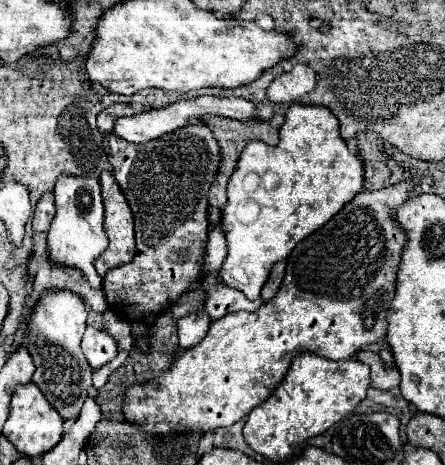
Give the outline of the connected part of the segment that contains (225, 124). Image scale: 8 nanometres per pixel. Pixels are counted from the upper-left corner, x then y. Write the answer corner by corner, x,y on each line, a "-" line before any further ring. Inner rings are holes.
205,116
203,122
213,130
215,138
219,140
219,146
223,148
223,164
219,166
219,176
215,180
215,186
211,186
211,192
209,192
211,206
223,210
227,206
227,182
247,142
255,138
275,146
279,142
279,130
275,130
269,122
263,122
263,120
239,122
223,116

